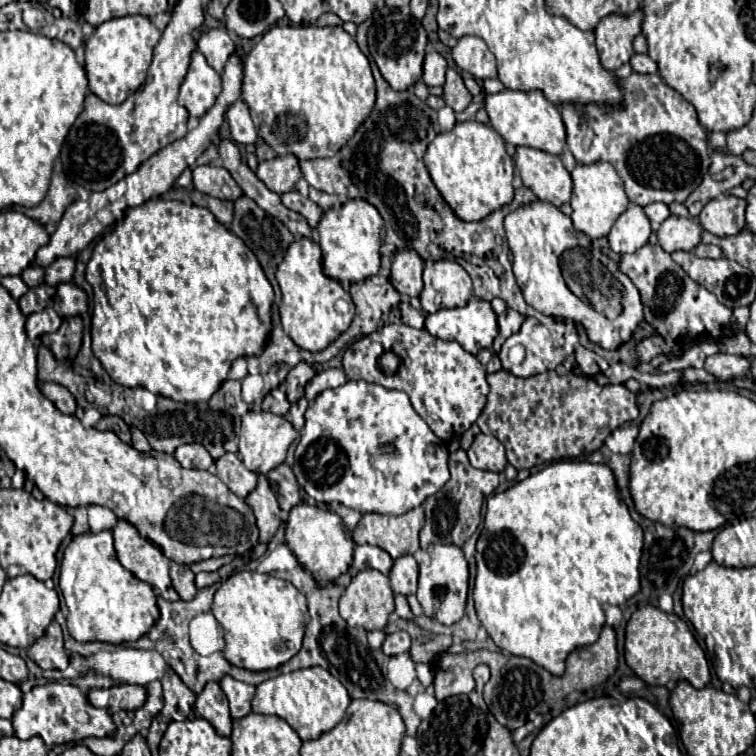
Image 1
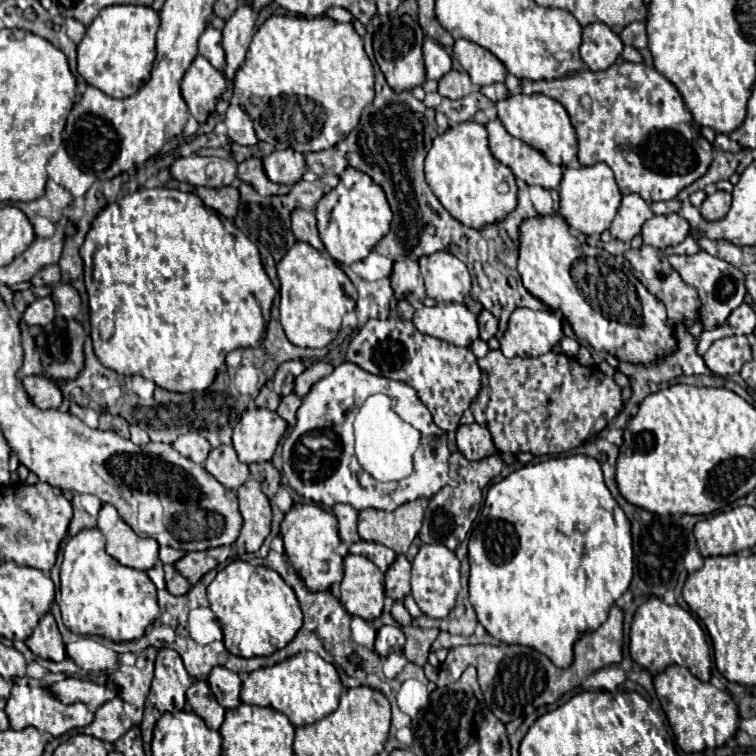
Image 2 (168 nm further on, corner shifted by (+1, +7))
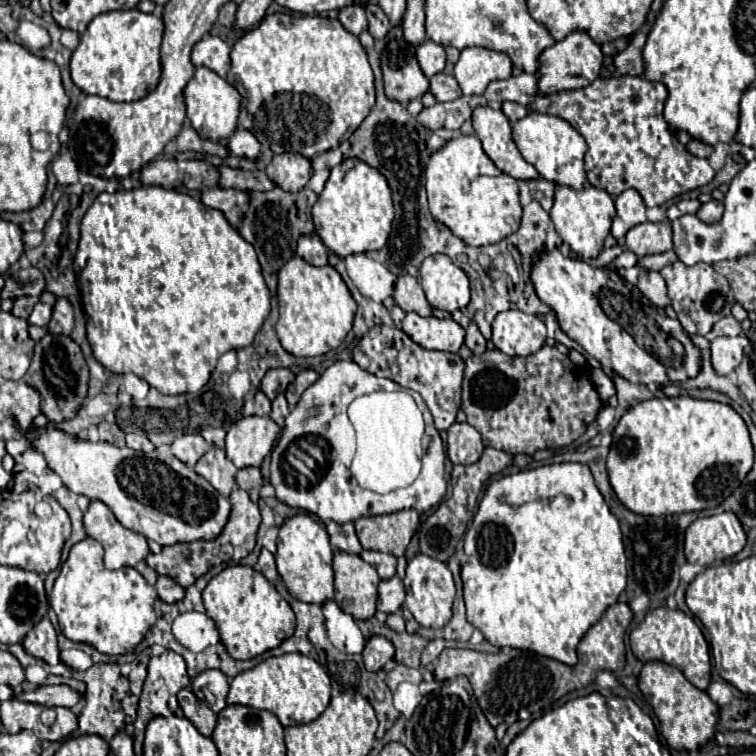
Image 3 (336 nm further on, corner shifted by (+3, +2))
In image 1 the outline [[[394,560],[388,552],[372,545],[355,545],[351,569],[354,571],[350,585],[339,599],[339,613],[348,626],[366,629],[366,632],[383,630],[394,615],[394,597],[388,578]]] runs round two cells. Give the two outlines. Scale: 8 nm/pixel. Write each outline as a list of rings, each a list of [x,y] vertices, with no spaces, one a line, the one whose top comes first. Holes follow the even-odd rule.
[[[355,545],[353,548],[353,561],[351,569],[354,572],[363,571],[364,569],[377,569],[384,575],[389,574],[392,570],[394,560],[388,552],[380,550],[379,547],[372,545]]]
[[[364,569],[353,573],[350,585],[339,599],[339,613],[348,626],[366,629],[366,632],[383,630],[394,615],[394,597],[387,575],[377,569]]]

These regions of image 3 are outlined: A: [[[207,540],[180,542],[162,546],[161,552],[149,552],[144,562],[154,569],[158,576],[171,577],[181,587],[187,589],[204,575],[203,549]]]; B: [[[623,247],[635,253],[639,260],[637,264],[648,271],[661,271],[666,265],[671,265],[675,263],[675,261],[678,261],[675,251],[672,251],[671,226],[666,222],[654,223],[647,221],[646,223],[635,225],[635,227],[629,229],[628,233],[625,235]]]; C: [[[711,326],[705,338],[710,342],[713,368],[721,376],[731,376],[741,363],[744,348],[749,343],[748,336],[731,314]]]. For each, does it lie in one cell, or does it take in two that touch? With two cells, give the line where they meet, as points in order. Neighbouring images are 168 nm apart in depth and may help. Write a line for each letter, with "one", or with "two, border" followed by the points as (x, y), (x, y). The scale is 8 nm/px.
A: one
B: two, border (671, 250), (654, 253), (638, 257)
C: two, border (742, 332), (734, 336), (717, 336), (710, 342)

